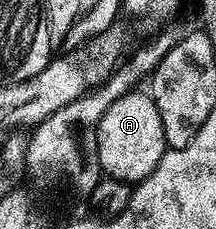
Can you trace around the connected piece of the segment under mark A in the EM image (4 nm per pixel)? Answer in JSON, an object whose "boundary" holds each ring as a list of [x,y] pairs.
{"boundary":[[[139,92],[121,95],[121,99],[117,99],[109,111],[105,111],[105,115],[101,115],[95,134],[100,170],[106,176],[124,183],[144,181],[168,150],[165,131],[161,127],[161,115],[157,115],[150,92]]]}

